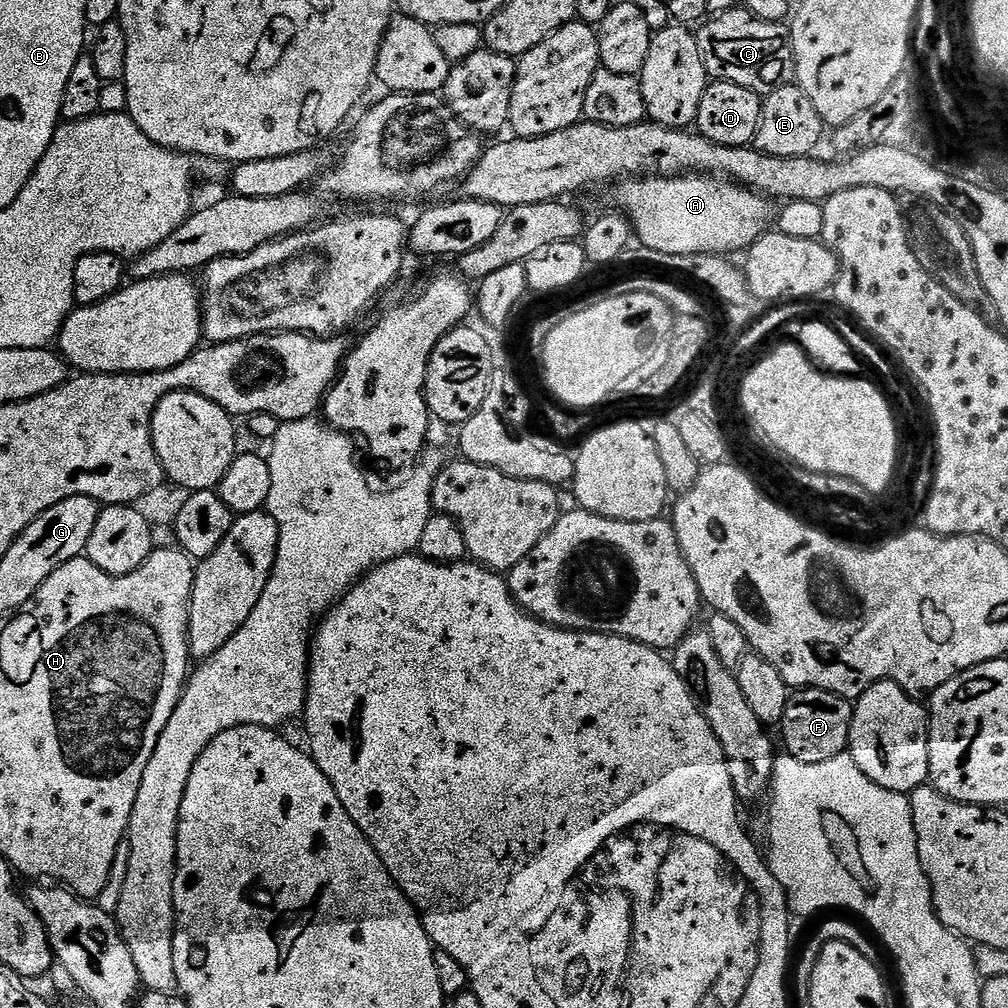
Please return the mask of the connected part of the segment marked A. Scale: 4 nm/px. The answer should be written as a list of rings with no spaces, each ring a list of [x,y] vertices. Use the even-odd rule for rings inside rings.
[[[685,174],[683,176],[646,176],[643,178],[624,178],[615,185],[616,188],[616,204],[621,213],[626,214],[627,219],[632,225],[632,230],[635,239],[639,241],[645,248],[652,251],[661,252],[662,254],[736,254],[741,250],[751,248],[753,242],[770,228],[770,216],[768,220],[768,204],[769,201],[765,197],[755,193],[750,188],[745,188],[744,185],[735,183],[727,178],[721,178],[711,174]]]

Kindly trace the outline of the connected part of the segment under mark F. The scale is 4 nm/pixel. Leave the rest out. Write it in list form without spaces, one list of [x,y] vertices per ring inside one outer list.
[[[821,688],[796,690],[788,697],[786,714],[778,726],[784,739],[783,751],[800,764],[821,764],[835,756],[845,755],[848,735],[852,729],[853,701],[835,696]]]

